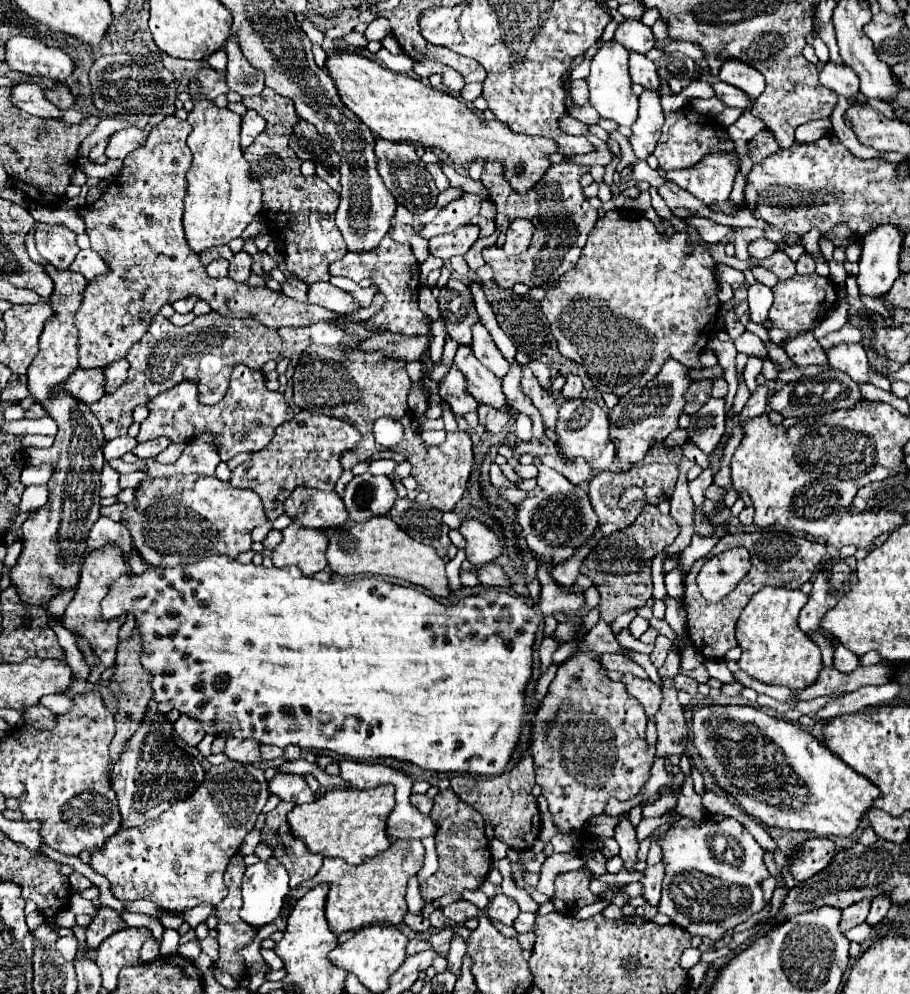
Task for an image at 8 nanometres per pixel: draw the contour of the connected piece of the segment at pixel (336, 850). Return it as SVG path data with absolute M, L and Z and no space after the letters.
M382 784L370 790L334 788L318 796L310 804L298 804L288 814L288 824L294 836L304 838L310 852L320 852L330 858L344 858L348 864L362 864L366 858L376 856L390 848L386 838L386 814L394 808L394 786Z

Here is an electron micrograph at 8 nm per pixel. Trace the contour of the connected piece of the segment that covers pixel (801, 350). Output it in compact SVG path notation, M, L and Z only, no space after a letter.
M806 330L806 334L798 334L790 338L790 342L782 342L784 352L794 360L798 366L810 366L810 364L828 364L828 356L816 342L812 330Z

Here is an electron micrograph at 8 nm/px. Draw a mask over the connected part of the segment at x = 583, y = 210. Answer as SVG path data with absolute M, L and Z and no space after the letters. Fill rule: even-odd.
M488 162L484 166L480 180L490 192L490 200L496 204L496 226L502 230L504 226L510 224L510 220L516 218L530 218L536 226L534 238L532 238L532 254L520 254L520 256L506 256L502 250L488 248L482 250L482 256L488 266L494 270L494 280L500 286L514 286L516 282L524 282L528 286L542 286L550 280L558 280L566 270L570 270L578 258L580 258L580 248L586 244L588 232L594 228L598 216L596 210L588 204L588 198L582 192L580 186L580 176L588 172L586 166L576 166L576 164L552 164L548 168L548 174L524 196L516 194L506 178L502 176L502 166L498 162ZM552 266L552 268L550 268ZM552 270L552 272L550 272Z

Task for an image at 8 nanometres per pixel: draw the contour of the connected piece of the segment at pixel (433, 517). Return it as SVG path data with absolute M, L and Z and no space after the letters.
M398 498L390 510L390 518L408 532L410 538L432 546L440 558L446 556L448 546L448 526L442 522L442 512L434 508L416 508L414 500Z

